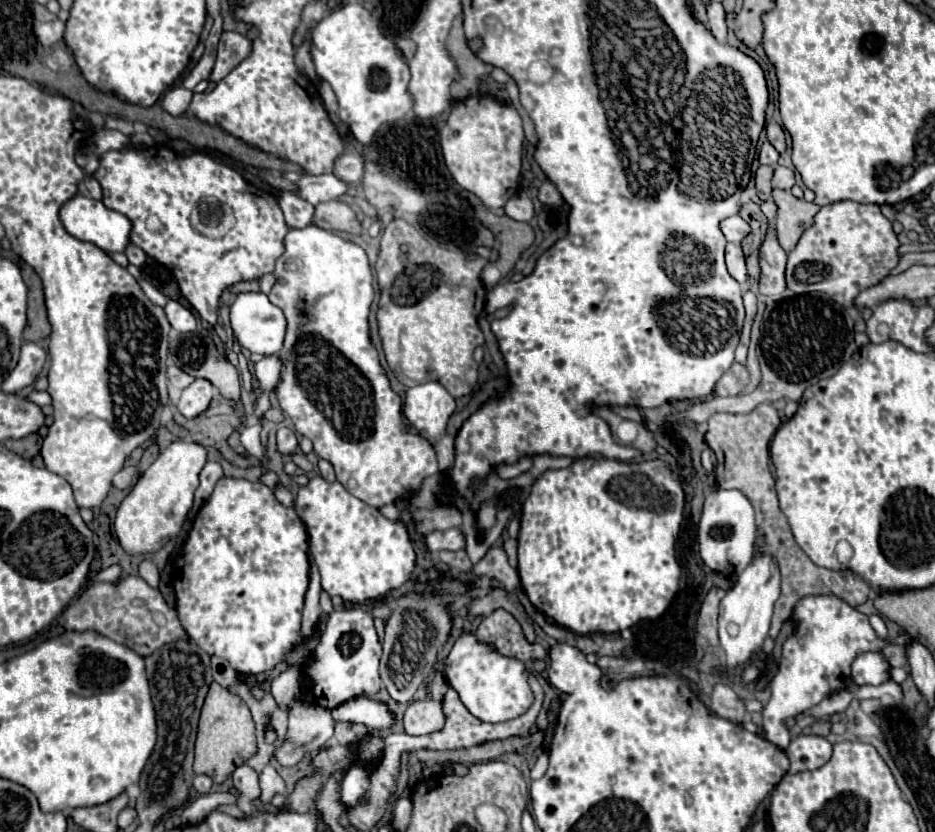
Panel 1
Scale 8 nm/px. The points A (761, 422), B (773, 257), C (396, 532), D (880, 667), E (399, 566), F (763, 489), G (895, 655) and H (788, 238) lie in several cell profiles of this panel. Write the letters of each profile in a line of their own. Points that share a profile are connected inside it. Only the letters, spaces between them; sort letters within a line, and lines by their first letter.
A F
B
C E
D
G
H

